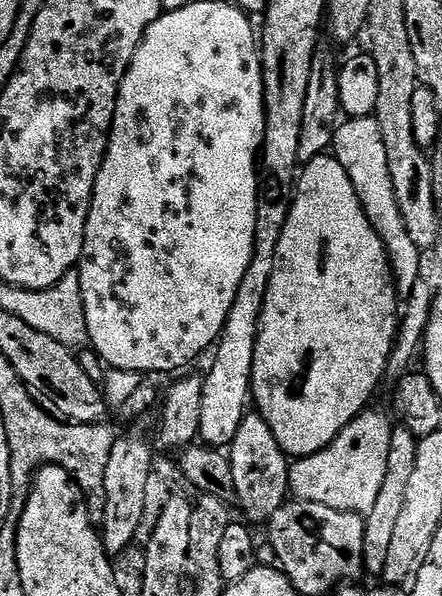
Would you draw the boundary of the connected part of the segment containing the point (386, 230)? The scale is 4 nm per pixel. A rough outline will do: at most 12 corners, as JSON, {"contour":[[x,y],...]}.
{"contour":[[348,118],[331,153],[384,241],[397,295],[423,253],[406,230],[378,120]]}

